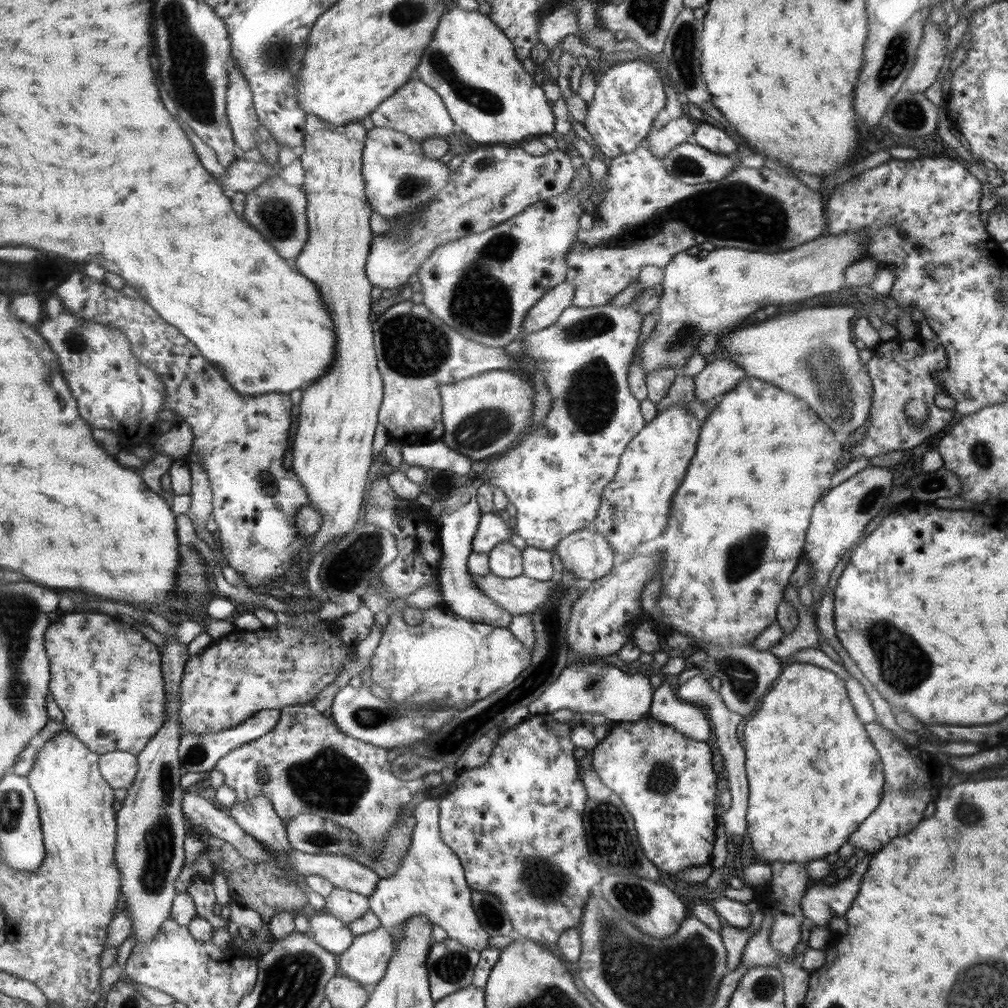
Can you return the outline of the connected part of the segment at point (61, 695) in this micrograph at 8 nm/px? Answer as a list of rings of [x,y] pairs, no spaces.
[[[72,612],[50,623],[44,646],[50,661],[49,691],[54,702],[64,713],[65,730],[78,737],[92,752],[99,755],[113,750],[124,750],[137,755],[158,732],[166,720],[164,675],[161,670],[160,649],[141,631],[104,614]]]

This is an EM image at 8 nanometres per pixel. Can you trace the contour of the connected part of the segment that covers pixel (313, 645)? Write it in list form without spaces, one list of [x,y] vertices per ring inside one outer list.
[[[322,622],[313,635],[292,629],[286,624],[278,624],[276,628],[261,627],[252,632],[234,628],[220,640],[212,642],[200,654],[190,656],[187,660],[178,691],[181,702],[180,732],[182,735],[220,732],[235,727],[260,710],[312,704],[318,693],[333,684],[338,675],[355,660],[356,650],[343,643],[335,622]]]

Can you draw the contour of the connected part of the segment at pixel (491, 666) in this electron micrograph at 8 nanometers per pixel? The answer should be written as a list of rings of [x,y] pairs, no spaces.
[[[441,605],[424,609],[422,623],[416,626],[410,626],[402,620],[402,610],[394,610],[388,616],[388,624],[383,628],[380,642],[370,659],[370,679],[371,684],[388,690],[394,702],[435,702],[440,706],[451,706],[463,711],[477,700],[490,697],[492,693],[512,683],[531,663],[531,652],[507,628],[464,620]]]

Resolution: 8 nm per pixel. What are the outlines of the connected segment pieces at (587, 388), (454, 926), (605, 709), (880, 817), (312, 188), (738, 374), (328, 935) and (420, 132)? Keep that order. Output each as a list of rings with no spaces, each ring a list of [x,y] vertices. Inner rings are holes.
[[[662,286],[656,288],[648,287],[640,293],[637,302],[632,301],[628,305],[620,307],[614,307],[611,303],[588,308],[578,308],[570,305],[568,308],[564,309],[564,312],[558,317],[558,320],[548,328],[543,328],[536,332],[529,332],[521,336],[520,343],[523,345],[523,352],[519,354],[519,357],[521,357],[521,366],[518,367],[524,368],[524,370],[536,370],[537,368],[542,370],[545,383],[552,395],[551,410],[548,412],[546,418],[544,418],[542,424],[537,426],[536,430],[528,430],[526,434],[522,436],[522,440],[516,442],[516,444],[509,449],[506,449],[500,458],[487,464],[484,478],[485,483],[493,486],[493,489],[494,486],[501,488],[502,492],[505,492],[509,502],[516,507],[517,515],[512,521],[512,525],[516,528],[517,534],[524,538],[527,546],[552,552],[555,550],[556,545],[558,545],[557,543],[566,538],[566,536],[570,536],[570,533],[590,527],[591,522],[596,518],[604,487],[613,480],[614,475],[617,473],[621,454],[628,446],[628,443],[647,423],[640,412],[641,402],[634,398],[634,395],[630,390],[630,385],[628,384],[628,371],[629,366],[633,362],[635,350],[637,349],[637,346],[639,346],[641,326],[644,317],[650,313],[651,310],[654,310],[659,306],[661,293]]]
[[[433,797],[416,805],[416,825],[411,845],[402,859],[397,873],[380,879],[376,890],[368,897],[370,910],[380,919],[387,930],[402,924],[416,914],[428,917],[433,925],[442,927],[448,938],[457,940],[466,948],[484,950],[488,947],[489,934],[482,928],[474,907],[465,872],[458,856],[442,840],[439,830],[439,801]]]
[[[604,660],[570,661],[558,679],[540,697],[528,705],[530,715],[553,713],[560,708],[576,712],[598,712],[608,721],[635,721],[648,716],[653,698],[649,679],[642,674],[628,675]]]
[[[879,722],[865,724],[865,729],[883,764],[884,798],[876,810],[852,832],[848,842],[852,842],[856,850],[862,849],[866,853],[874,853],[886,846],[894,836],[902,836],[910,832],[924,818],[924,810],[928,802],[934,800],[934,792],[938,792],[938,784],[930,784],[930,756],[928,754],[924,754],[914,746],[908,746]],[[907,786],[911,786],[911,789],[907,789]]]
[[[305,115],[305,130],[304,130],[304,153],[300,156],[302,161],[302,168],[305,172],[305,179],[303,182],[303,191],[306,193],[306,199],[308,199],[308,206],[306,206],[306,218],[308,225],[308,238],[302,252],[294,258],[292,266],[302,276],[305,276],[308,280],[311,280],[315,287],[320,291],[323,303],[327,306],[327,311],[330,313],[333,325],[334,334],[336,337],[336,350],[334,362],[327,368],[327,371],[318,377],[312,385],[308,385],[303,389],[303,395],[301,398],[300,413],[299,413],[299,425],[296,430],[296,436],[294,436],[294,452],[292,461],[292,470],[296,473],[296,476],[302,481],[304,488],[309,496],[309,504],[314,505],[323,516],[322,526],[318,529],[318,532],[311,538],[307,539],[307,549],[305,554],[311,553],[315,556],[321,552],[326,546],[330,546],[334,540],[338,540],[340,535],[344,536],[350,532],[358,520],[361,519],[363,513],[364,492],[366,492],[366,480],[368,480],[368,472],[370,472],[370,464],[373,457],[373,438],[375,435],[376,427],[379,425],[379,408],[383,401],[383,380],[377,367],[377,356],[374,349],[373,342],[373,314],[372,314],[372,302],[370,297],[370,291],[373,286],[368,277],[366,276],[365,266],[369,255],[370,245],[373,241],[374,234],[370,229],[370,215],[373,213],[371,205],[368,203],[365,194],[365,180],[362,174],[362,155],[365,145],[367,131],[364,130],[364,126],[360,122],[346,124],[346,126],[332,126],[332,124],[326,124],[324,120],[318,120],[318,116]]]
[[[715,359],[707,363],[704,369],[694,377],[695,398],[706,403],[717,401],[746,375],[746,371],[733,360]]]
[[[306,911],[306,917],[314,942],[328,952],[339,955],[352,944],[355,934],[352,934],[348,924],[339,918],[325,911]]]
[[[415,76],[400,87],[393,96],[382,101],[370,116],[370,120],[374,122],[374,127],[392,128],[392,130],[402,132],[415,141],[422,141],[426,137],[449,138],[454,132],[458,131],[458,127],[452,121],[452,117],[449,115],[441,97]]]

